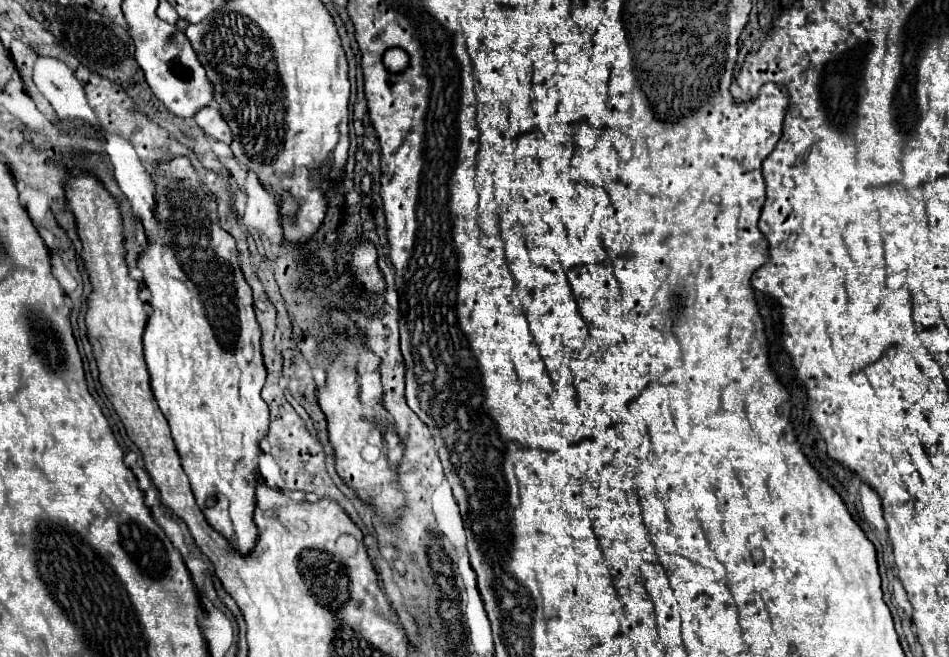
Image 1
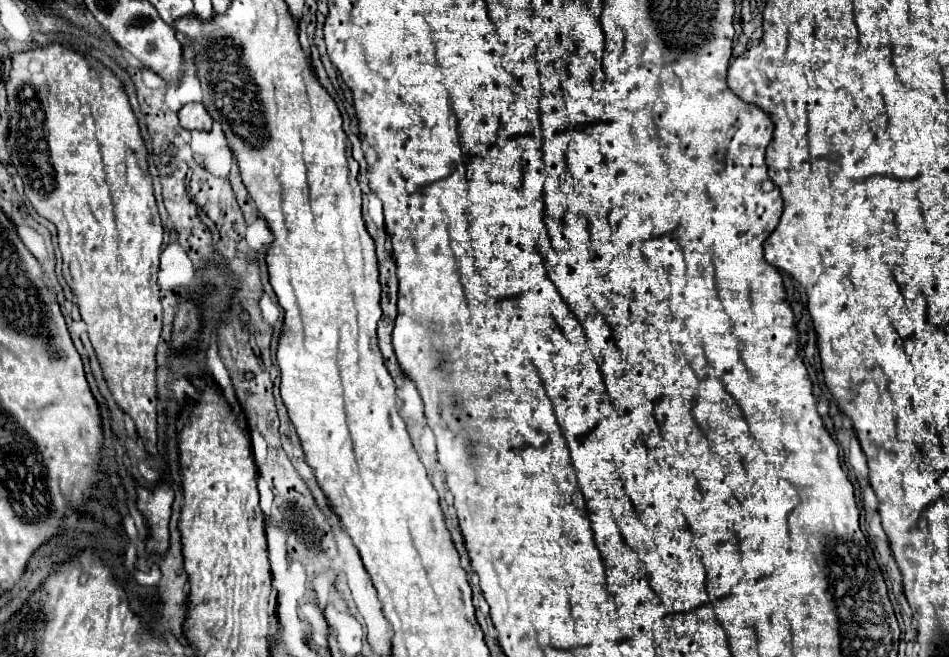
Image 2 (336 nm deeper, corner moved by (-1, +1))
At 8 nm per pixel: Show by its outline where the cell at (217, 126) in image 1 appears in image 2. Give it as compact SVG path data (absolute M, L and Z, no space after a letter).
M184 104L178 112L180 126L186 130L210 130L212 118L208 116L206 108L202 104Z

